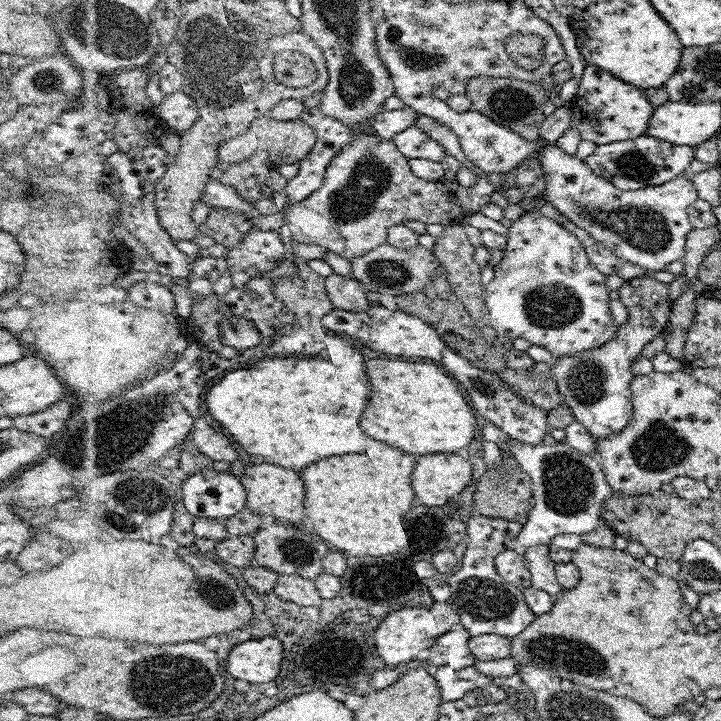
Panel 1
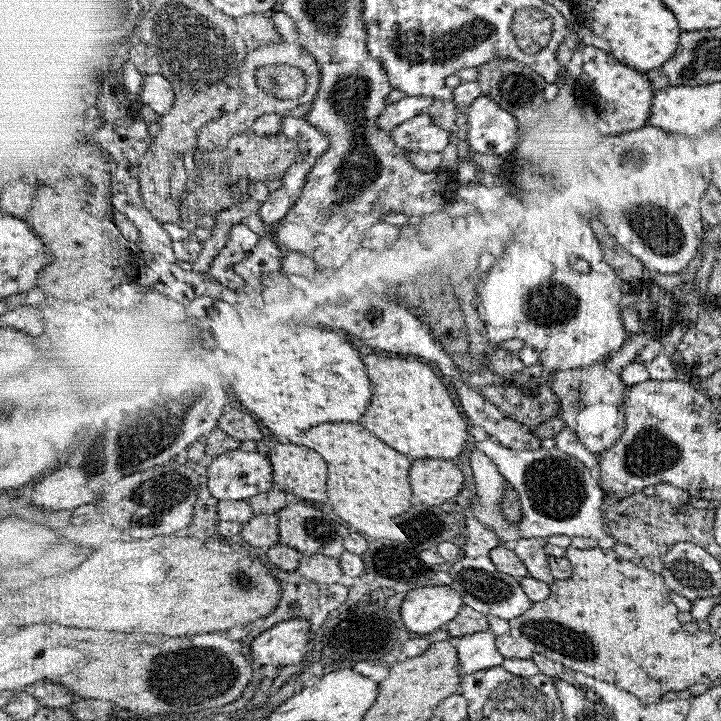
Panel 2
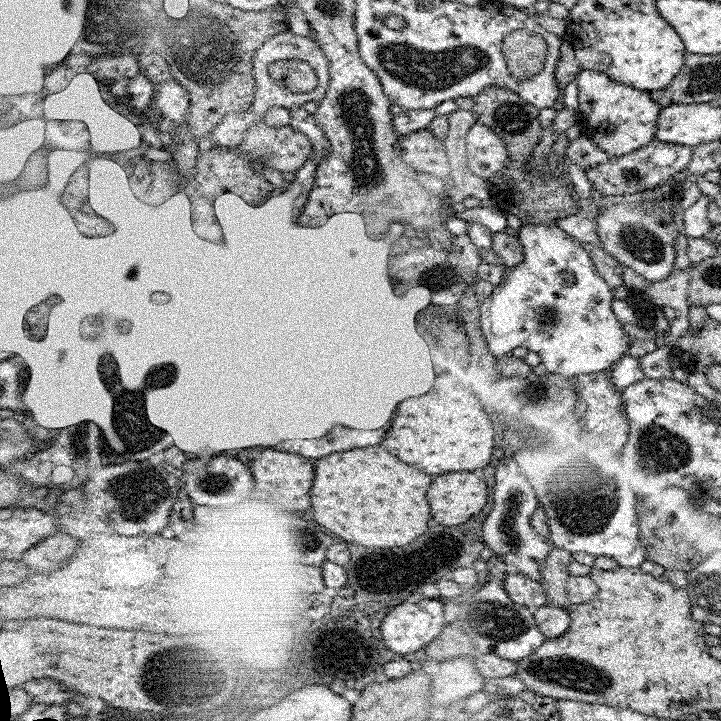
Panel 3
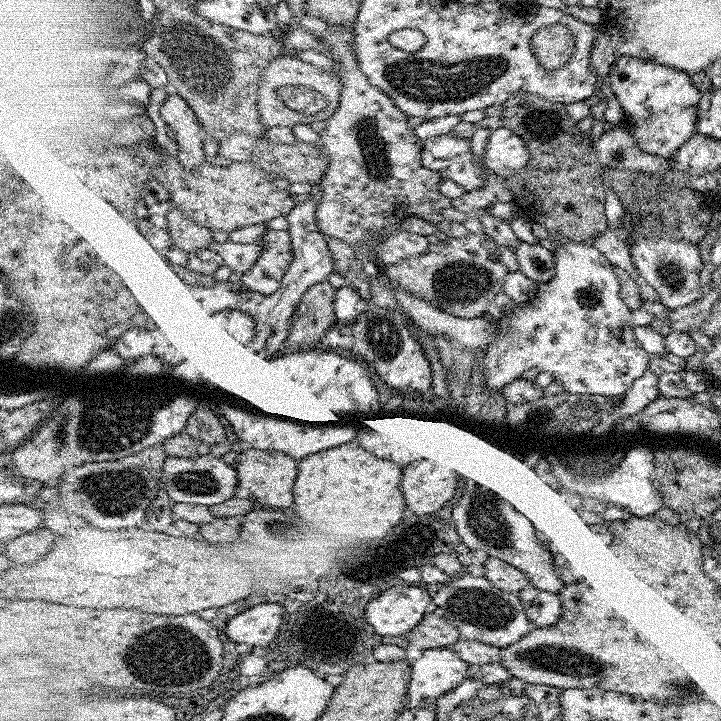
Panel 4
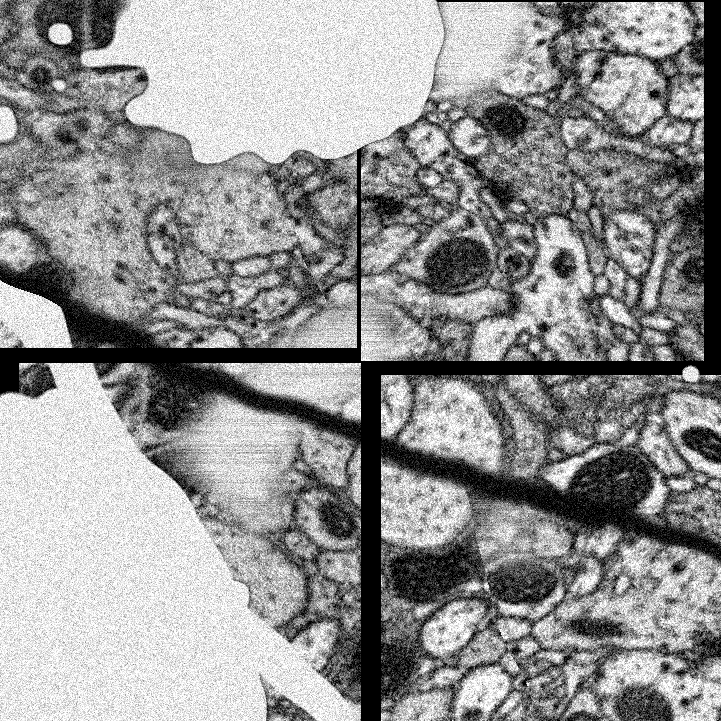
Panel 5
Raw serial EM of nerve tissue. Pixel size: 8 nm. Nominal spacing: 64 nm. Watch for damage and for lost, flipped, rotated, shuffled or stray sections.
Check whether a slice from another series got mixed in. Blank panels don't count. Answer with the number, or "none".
none

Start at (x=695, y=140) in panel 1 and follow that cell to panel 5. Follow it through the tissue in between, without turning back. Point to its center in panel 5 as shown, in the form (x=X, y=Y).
(x=694, y=98)

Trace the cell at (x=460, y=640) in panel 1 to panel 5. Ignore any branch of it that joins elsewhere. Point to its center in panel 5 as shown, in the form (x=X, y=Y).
(x=479, y=695)

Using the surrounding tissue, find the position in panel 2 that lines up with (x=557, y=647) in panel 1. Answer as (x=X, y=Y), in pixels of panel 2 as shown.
(x=555, y=632)

